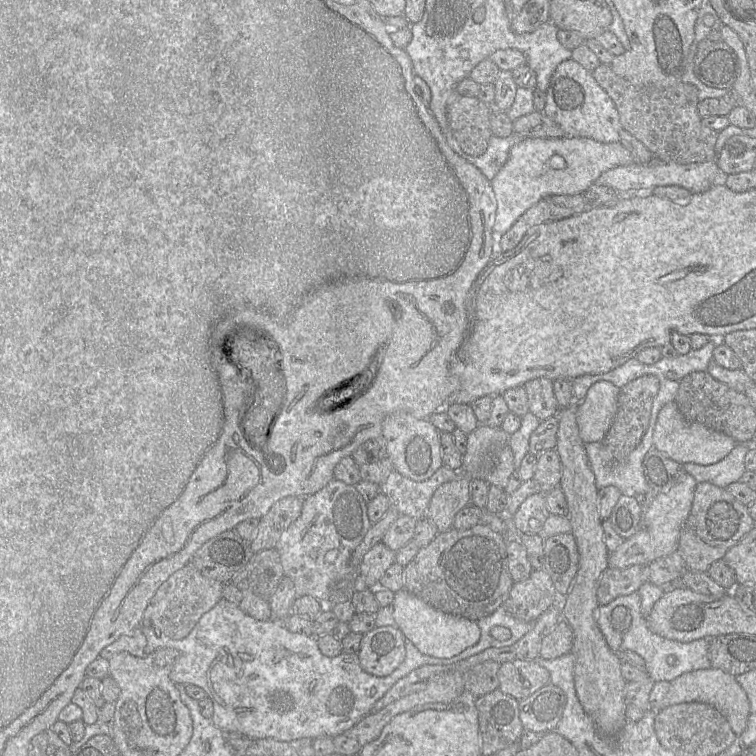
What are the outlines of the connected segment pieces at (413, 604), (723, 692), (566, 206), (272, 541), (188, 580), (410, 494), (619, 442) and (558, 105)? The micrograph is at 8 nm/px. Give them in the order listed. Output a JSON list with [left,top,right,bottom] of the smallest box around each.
[[392,588,480,658],[660,667,750,736],[500,194,589,252],[249,496,303,553],[141,564,223,640],[380,465,462,520],[601,375,659,464],[543,58,622,143]]

